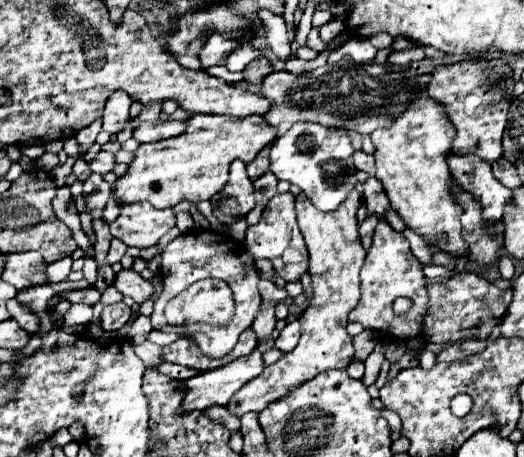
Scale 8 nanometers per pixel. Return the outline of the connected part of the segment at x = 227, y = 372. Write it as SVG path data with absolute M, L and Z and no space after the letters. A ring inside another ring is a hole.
M259 350L229 362L227 366L201 372L185 382L187 394L183 398L183 410L203 410L207 406L219 404L227 406L229 398L249 380L259 376L265 368L263 354Z

